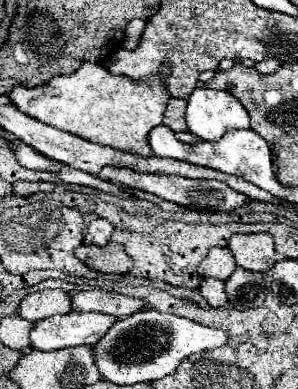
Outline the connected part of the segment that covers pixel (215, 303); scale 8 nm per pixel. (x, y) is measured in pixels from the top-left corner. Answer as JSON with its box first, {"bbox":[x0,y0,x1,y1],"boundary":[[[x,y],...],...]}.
{"bbox":[200,279,228,307],"boundary":[[[204,279],[204,283],[200,285],[200,295],[208,301],[210,307],[222,307],[228,303],[224,293],[224,281],[220,279]]]}

